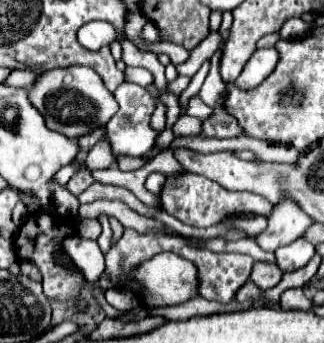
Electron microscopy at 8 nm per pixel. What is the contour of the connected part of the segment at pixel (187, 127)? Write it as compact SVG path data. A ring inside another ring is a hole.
M182 115L172 129L174 129L174 135L192 135L192 133L198 135L198 133L202 133L202 123L204 121L200 121L200 119L194 119L190 115Z

